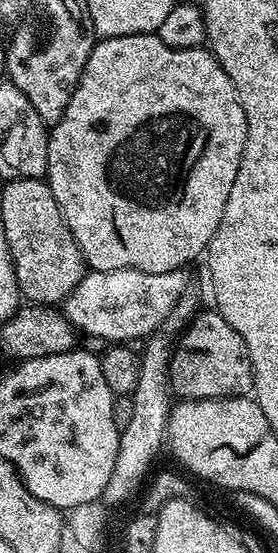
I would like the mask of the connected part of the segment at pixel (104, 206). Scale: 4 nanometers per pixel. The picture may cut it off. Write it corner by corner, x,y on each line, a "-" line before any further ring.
156,33
102,38
94,45
63,116
52,123
49,130
45,178
89,270
171,272
188,267
188,262
208,251
209,242
219,228
219,220
223,220
223,208
227,208
227,196
231,196
231,184
235,184
235,172
239,172
239,160
246,140
247,116
243,104
212,50
200,46
190,50
171,48
163,44

